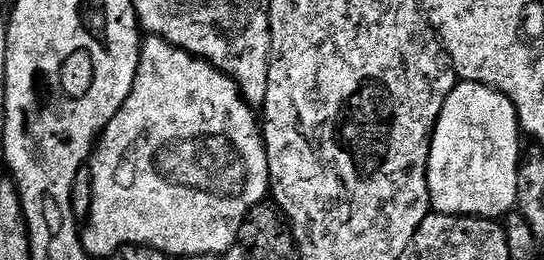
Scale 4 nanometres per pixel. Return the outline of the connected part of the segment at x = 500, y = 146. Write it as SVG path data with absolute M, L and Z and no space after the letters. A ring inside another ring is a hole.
M461 81L456 85L458 87L450 95L448 92L444 96L441 115L427 144L429 202L438 215L468 215L497 221L517 207L517 168L523 158L523 135L519 130L517 109L502 91L487 87L484 83Z

